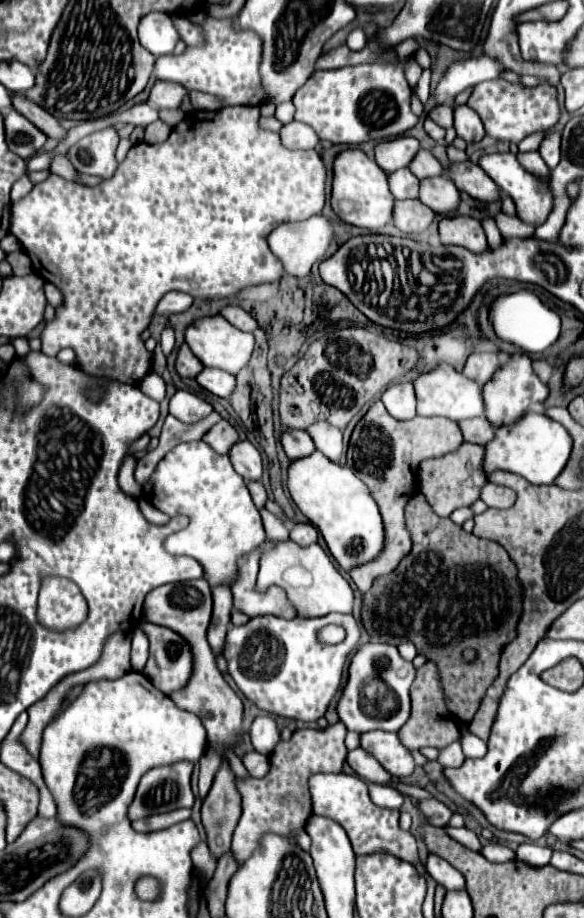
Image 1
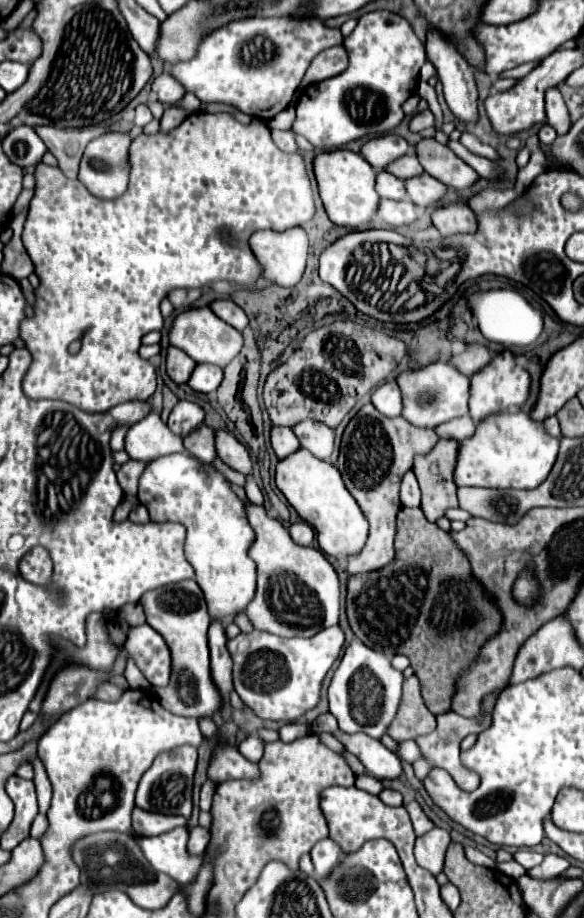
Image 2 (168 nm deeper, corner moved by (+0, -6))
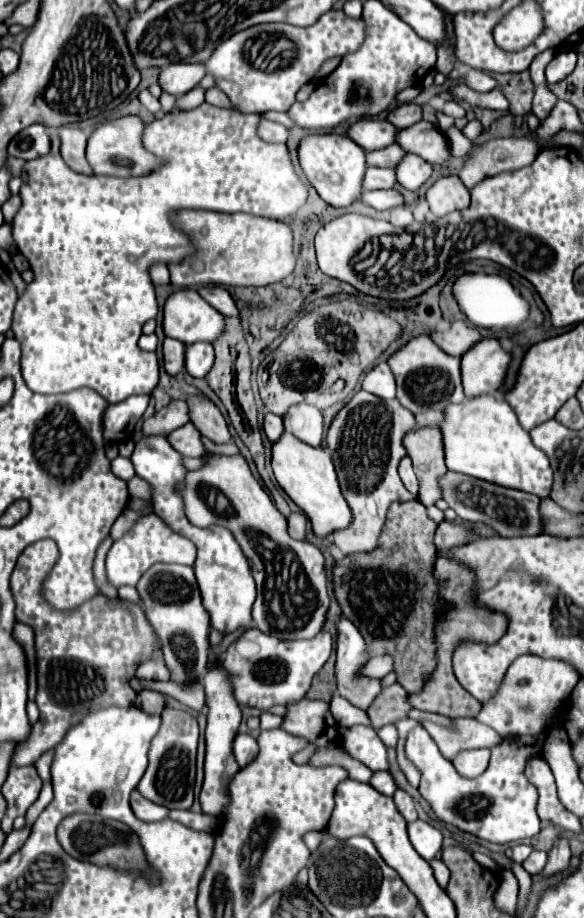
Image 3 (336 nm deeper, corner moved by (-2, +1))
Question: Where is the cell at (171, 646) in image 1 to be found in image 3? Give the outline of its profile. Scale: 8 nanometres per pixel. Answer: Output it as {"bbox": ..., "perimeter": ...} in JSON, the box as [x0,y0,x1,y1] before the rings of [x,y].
{"bbox":[136,654,170,681],"perimeter":[[[152,654],[152,658],[148,658],[146,662],[142,662],[142,664],[138,666],[136,676],[153,681],[168,681],[170,679],[170,673],[166,668],[164,659],[162,656],[154,658],[154,654]]]}

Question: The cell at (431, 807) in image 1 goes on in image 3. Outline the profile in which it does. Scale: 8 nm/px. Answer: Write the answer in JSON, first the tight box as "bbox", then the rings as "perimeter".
{"bbox":[394,790,418,822],"perimeter":[[[396,790],[396,794],[394,794],[394,802],[396,802],[398,810],[404,814],[406,822],[414,822],[414,820],[418,820],[418,812],[416,812],[416,808],[414,808],[414,800],[412,800],[412,796],[410,796],[408,792],[404,792],[404,790]]]}

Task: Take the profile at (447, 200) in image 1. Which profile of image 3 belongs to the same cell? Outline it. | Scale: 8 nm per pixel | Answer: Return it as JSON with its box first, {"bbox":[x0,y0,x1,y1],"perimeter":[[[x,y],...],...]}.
{"bbox":[396,154,432,190],"perimeter":[[[408,154],[400,162],[400,168],[396,168],[398,184],[402,184],[406,190],[418,190],[430,176],[432,176],[432,166],[416,154]]]}

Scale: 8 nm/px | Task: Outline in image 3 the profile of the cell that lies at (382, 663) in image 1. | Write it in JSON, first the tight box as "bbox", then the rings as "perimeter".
{"bbox":[336,618,382,712],"perimeter":[[[342,618],[338,622],[336,652],[338,652],[338,658],[336,658],[336,694],[340,694],[352,706],[356,706],[356,708],[360,708],[360,710],[366,712],[370,708],[370,704],[376,700],[376,696],[382,692],[382,682],[378,678],[368,678],[368,676],[362,674],[362,668],[370,660],[370,652],[368,652],[368,646],[364,644],[362,634],[346,618]]]}

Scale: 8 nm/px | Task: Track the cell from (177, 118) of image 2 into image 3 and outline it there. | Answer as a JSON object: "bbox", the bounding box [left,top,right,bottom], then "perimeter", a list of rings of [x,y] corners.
{"bbox":[176,88,204,112],"perimeter":[[[194,88],[194,90],[182,94],[182,96],[176,100],[176,108],[180,108],[180,110],[186,112],[186,110],[192,110],[192,108],[200,106],[202,102],[204,102],[204,90],[202,90],[202,88]]]}

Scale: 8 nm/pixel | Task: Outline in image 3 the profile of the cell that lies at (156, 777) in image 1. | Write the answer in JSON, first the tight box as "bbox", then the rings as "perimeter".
{"bbox":[138,708,198,810],"perimeter":[[[166,708],[162,712],[160,732],[154,736],[148,758],[148,770],[138,784],[138,792],[166,808],[188,810],[194,802],[194,774],[196,774],[196,746],[198,746],[198,722],[184,710]]]}

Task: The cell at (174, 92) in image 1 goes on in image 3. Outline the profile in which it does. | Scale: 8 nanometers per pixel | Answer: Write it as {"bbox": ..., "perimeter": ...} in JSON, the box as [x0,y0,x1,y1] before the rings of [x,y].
{"bbox":[158,64,206,96],"perimeter":[[[170,64],[160,72],[158,84],[164,92],[182,96],[184,92],[190,92],[202,80],[204,74],[206,72],[202,64]]]}

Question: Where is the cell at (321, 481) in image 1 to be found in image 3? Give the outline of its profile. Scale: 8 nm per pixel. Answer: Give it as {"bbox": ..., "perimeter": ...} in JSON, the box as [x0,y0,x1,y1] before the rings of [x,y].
{"bbox":[272,432,352,536],"perimeter":[[[284,432],[284,436],[276,444],[272,444],[272,470],[290,500],[310,518],[316,536],[330,536],[332,532],[348,528],[352,524],[352,510],[338,486],[332,456],[324,448],[312,448],[292,434]]]}

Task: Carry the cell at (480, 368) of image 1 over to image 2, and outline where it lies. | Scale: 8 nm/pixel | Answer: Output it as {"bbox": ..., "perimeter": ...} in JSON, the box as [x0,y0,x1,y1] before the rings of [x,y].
{"bbox":[450,343,490,375],"perimeter":[[[468,343],[464,353],[460,355],[452,355],[450,357],[450,363],[464,375],[472,375],[476,373],[478,369],[482,369],[484,365],[490,363],[490,351],[486,345],[480,345],[480,343]]]}

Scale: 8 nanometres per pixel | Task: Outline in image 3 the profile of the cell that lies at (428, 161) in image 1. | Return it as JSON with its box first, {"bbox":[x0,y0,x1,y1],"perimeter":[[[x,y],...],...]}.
{"bbox":[366,144,406,168],"perimeter":[[[392,144],[384,150],[376,150],[376,152],[368,152],[366,154],[366,160],[368,160],[368,166],[380,166],[380,168],[396,168],[402,158],[406,156],[406,152],[398,146],[398,144]]]}

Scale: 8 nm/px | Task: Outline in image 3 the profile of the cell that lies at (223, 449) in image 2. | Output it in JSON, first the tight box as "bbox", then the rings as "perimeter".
{"bbox":[186,398,232,444],"perimeter":[[[188,398],[186,402],[192,408],[192,422],[196,424],[196,428],[200,428],[202,436],[216,444],[232,442],[232,434],[222,412],[208,398]]]}

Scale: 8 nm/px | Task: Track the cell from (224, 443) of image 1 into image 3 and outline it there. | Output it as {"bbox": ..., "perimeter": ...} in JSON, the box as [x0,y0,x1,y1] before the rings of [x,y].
{"bbox":[168,422,208,456],"perimeter":[[[188,422],[186,426],[170,432],[168,442],[182,454],[182,456],[204,456],[208,450],[202,444],[202,434],[200,430]]]}

